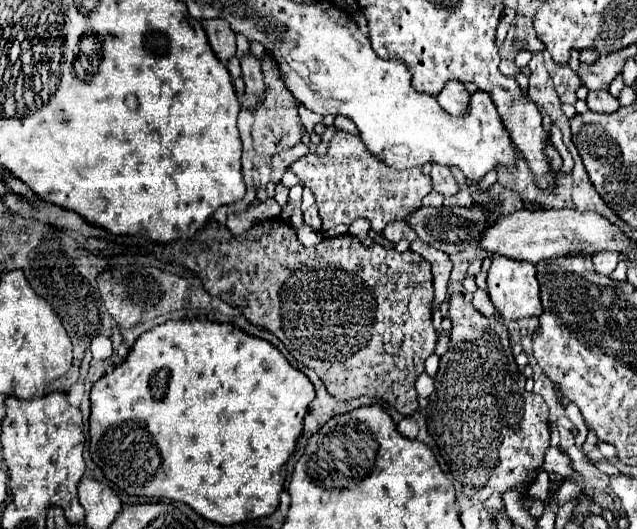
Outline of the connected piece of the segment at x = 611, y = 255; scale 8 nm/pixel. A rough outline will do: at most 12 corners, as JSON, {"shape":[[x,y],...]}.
{"shape":[[616,252],[596,253],[592,261],[596,273],[610,275],[620,255]]}

